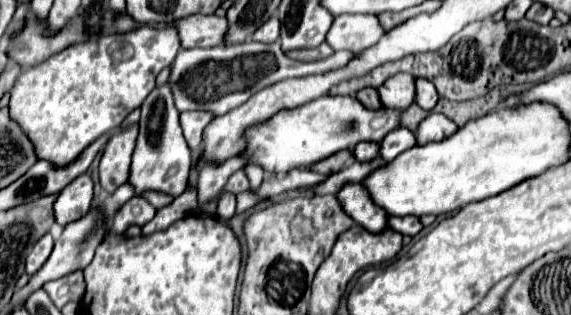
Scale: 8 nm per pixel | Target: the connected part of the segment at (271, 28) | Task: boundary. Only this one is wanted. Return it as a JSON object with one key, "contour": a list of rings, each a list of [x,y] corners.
{"contour":[[[272,16],[268,22],[264,22],[252,36],[252,40],[258,40],[258,42],[264,42],[264,44],[272,44],[276,42],[280,36],[280,22],[276,16]]]}

